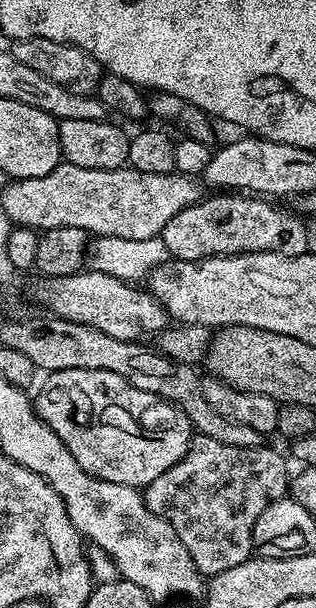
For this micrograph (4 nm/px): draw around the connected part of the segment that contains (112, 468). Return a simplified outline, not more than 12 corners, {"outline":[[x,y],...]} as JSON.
{"outline":[[55,371],[37,413],[95,479],[187,455],[177,405],[115,371]]}

